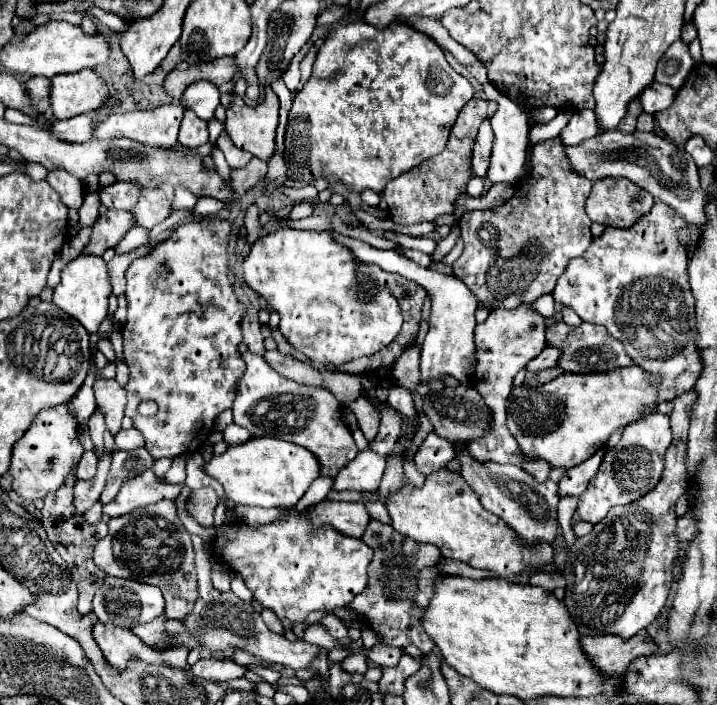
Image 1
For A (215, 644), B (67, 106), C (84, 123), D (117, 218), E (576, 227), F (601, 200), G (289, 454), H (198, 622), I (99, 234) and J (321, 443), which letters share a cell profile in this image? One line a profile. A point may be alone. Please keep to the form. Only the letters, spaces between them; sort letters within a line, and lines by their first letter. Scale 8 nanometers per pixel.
A H
B
C
D I
E
F
G
J

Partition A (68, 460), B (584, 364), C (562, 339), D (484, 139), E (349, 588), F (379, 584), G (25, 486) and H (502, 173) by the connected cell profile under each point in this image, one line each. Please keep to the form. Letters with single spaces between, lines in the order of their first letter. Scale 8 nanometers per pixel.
A G
B C
D
E
F
H

